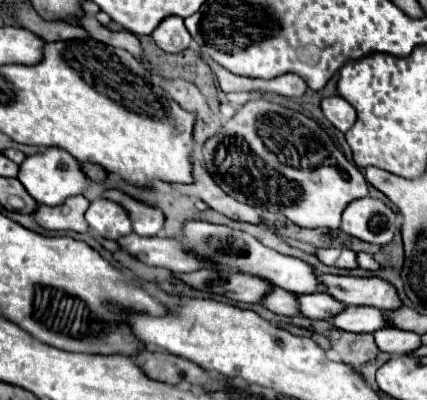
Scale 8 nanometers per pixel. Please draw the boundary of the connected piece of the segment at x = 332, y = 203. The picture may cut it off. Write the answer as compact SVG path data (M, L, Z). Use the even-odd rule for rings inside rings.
M251 100L241 106L237 114L223 124L221 132L205 142L203 156L207 172L211 172L213 178L221 178L215 182L229 196L267 212L279 212L291 222L305 228L339 228L341 214L347 204L369 194L367 180L361 170L335 148L327 132L321 130L315 120L269 100Z

